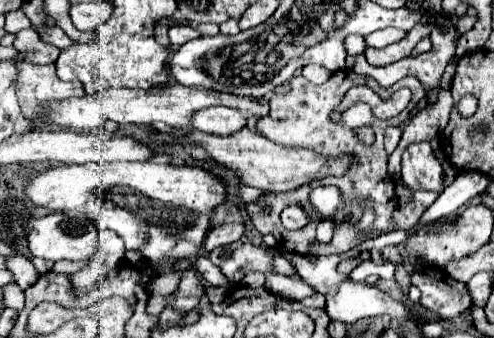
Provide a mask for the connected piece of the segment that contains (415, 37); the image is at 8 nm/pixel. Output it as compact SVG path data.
M420 21L402 41L392 43L392 45L388 45L388 47L384 47L384 49L366 49L366 59L368 59L368 63L372 63L372 65L376 65L376 67L382 67L382 65L390 65L390 63L394 63L394 61L398 61L398 59L408 57L408 55L412 53L414 45L416 45L422 37L430 35L432 27L434 27L434 23Z

